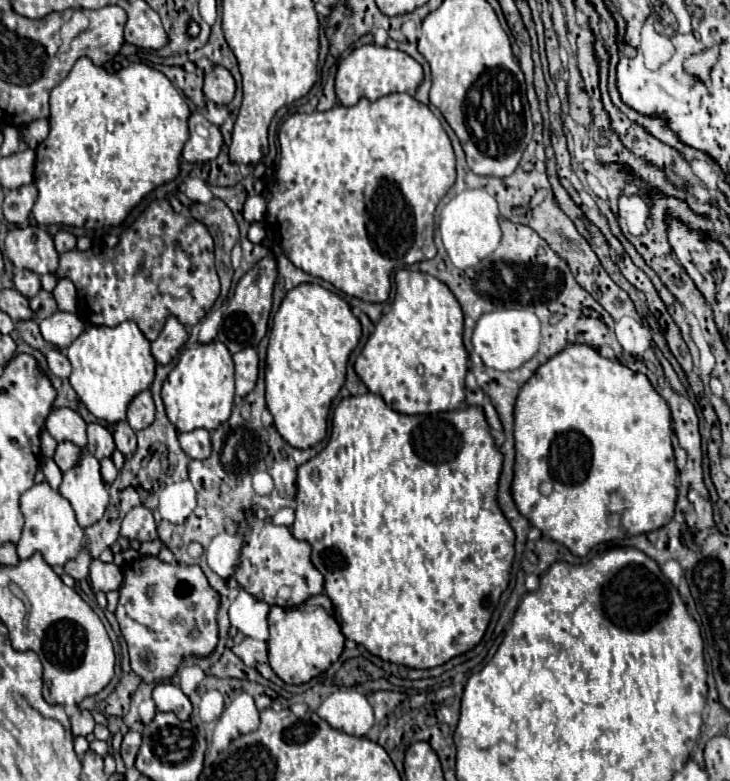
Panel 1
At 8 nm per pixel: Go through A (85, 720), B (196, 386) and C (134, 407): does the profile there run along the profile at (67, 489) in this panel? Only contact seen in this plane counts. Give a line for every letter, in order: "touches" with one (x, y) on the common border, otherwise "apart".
A: apart
B: apart
C: apart

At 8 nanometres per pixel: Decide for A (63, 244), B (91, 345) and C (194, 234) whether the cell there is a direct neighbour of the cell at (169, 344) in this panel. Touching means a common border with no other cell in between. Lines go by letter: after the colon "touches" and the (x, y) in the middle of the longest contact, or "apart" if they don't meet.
A: apart
B: touches (151, 354)
C: touches (164, 325)

